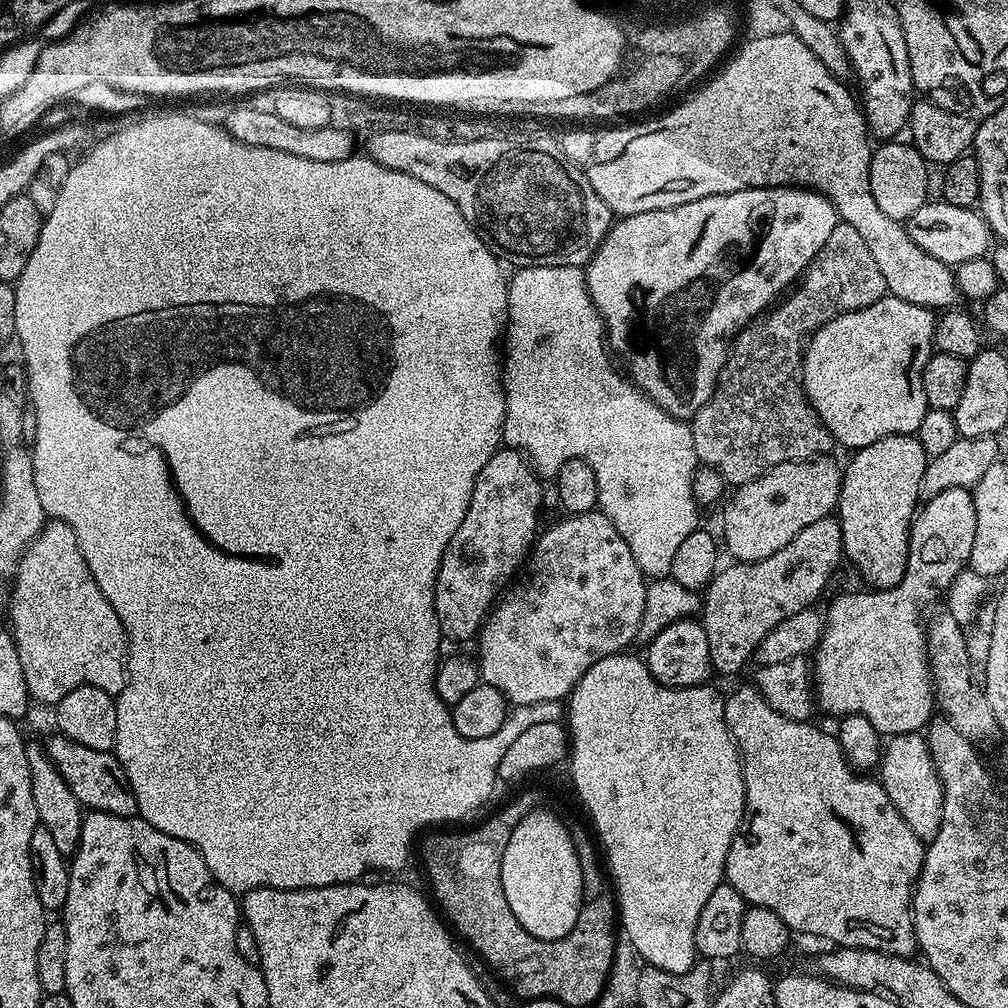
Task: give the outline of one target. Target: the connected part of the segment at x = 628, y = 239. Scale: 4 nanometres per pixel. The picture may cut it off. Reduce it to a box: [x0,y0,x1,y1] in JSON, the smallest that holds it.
[583,188,838,421]

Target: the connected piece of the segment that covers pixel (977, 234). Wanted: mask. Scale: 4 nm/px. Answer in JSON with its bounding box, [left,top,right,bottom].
[906,198,994,266]

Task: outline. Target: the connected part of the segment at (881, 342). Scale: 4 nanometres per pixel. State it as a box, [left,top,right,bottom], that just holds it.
[799,295,937,450]

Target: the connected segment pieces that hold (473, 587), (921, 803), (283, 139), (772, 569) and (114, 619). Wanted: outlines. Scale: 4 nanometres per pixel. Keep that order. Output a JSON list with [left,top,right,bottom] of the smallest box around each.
[[434,447,544,641],[878,732,944,840],[222,106,354,162],[702,516,844,676],[10,519,128,704]]

